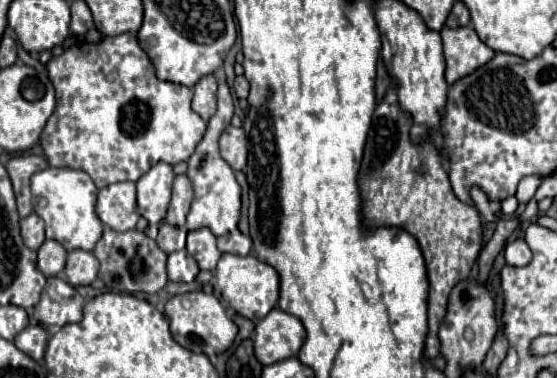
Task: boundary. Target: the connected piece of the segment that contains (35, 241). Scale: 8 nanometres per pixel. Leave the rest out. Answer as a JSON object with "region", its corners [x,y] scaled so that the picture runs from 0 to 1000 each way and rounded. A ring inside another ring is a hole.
{"region":[[[63,561],[38,582],[38,630],[56,661],[66,661],[81,640],[81,593]]]}

